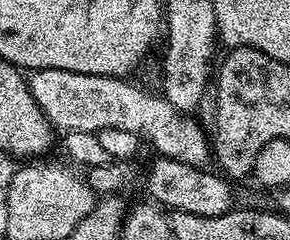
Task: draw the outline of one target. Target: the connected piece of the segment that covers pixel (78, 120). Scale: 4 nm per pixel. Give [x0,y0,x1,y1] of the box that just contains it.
[27,68,213,168]

